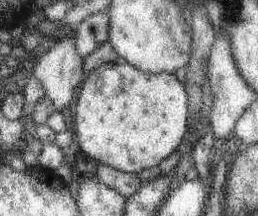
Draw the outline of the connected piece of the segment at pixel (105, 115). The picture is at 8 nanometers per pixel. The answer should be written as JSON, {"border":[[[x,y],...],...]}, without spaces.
{"border":[[[117,60],[92,70],[79,86],[79,99],[75,104],[73,134],[79,150],[89,159],[112,166],[120,171],[137,174],[145,168],[158,166],[181,146],[188,132],[188,96],[185,85],[174,73],[150,73],[135,68],[127,61]]]}

